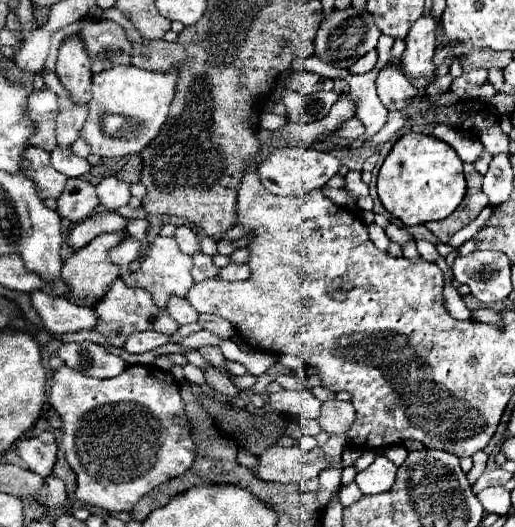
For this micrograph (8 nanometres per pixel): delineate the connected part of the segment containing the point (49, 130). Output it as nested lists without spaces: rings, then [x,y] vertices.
[[[32,90],[28,96],[28,116],[36,122],[36,136],[32,136],[30,146],[40,146],[52,150],[56,146],[56,116],[58,116],[58,96],[48,90]]]

